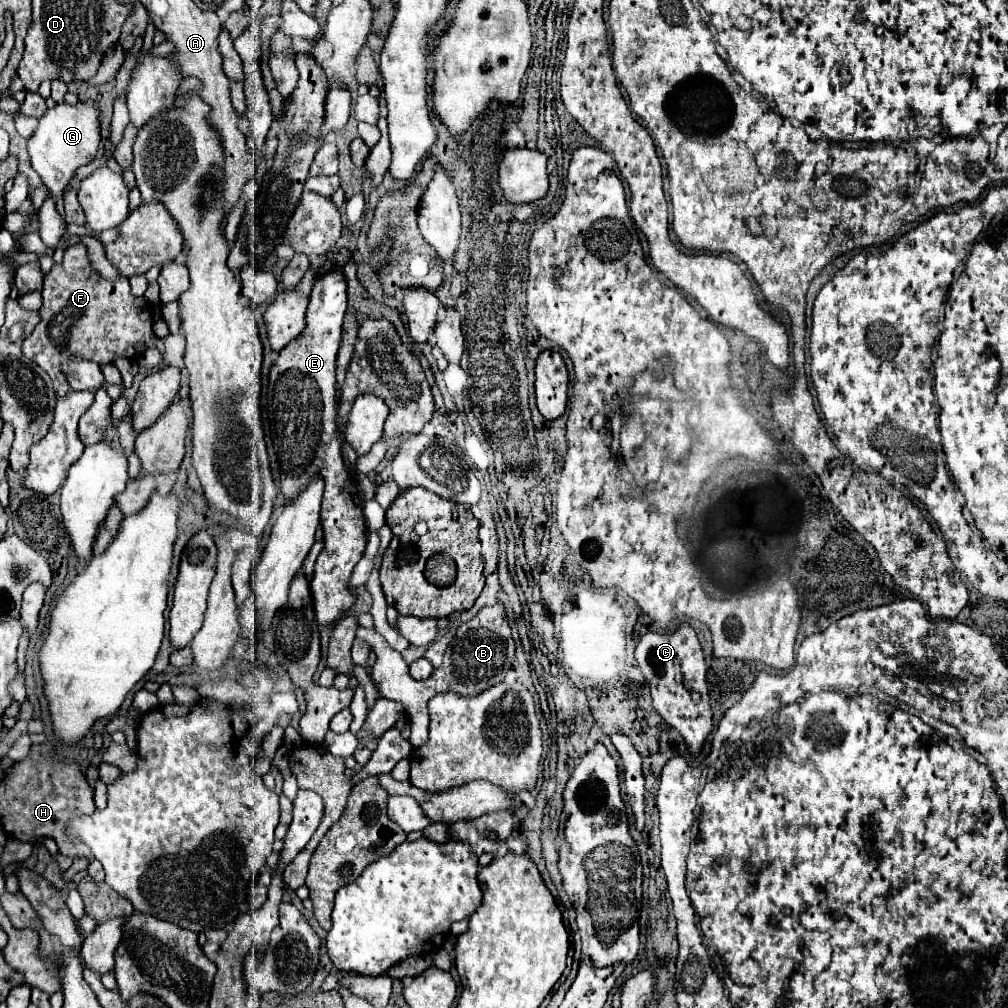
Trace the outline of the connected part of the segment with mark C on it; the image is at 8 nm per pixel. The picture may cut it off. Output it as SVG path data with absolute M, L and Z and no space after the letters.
M685 623L675 631L649 631L641 637L635 649L635 659L651 687L653 707L671 727L683 735L691 755L697 755L713 731L713 721L707 687L707 665L695 629Z

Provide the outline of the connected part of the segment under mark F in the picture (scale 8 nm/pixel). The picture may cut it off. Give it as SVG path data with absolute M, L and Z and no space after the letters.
M67 247L63 261L59 265L53 265L51 273L45 277L41 323L35 327L31 337L27 337L23 341L23 355L27 359L35 361L41 369L45 369L49 373L53 387L57 391L57 397L63 397L69 391L69 383L61 375L59 367L61 367L61 363L65 361L67 355L77 353L85 359L91 359L99 365L105 365L105 363L111 363L111 359L117 357L117 355L135 359L139 355L143 343L149 343L149 347L157 347L159 351L163 351L163 341L153 335L151 325L153 325L153 315L151 315L151 307L149 307L147 299L135 297L131 293L127 277L121 277L117 281L105 281L91 269L91 265L87 261L85 247Z

